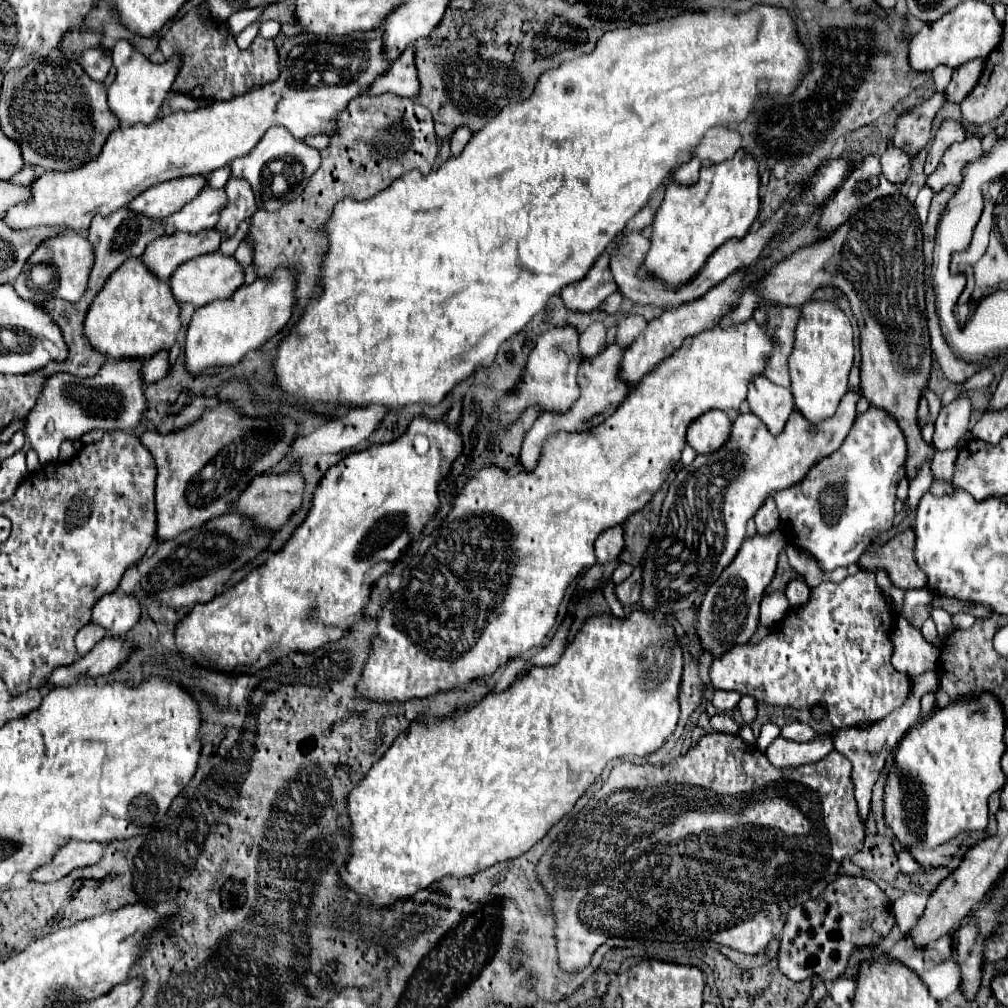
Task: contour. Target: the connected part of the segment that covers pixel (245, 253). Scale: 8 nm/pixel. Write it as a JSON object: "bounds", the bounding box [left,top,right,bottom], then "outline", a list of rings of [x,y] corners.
{"bounds":[235,241,251,269],"outline":[[[241,241],[237,253],[235,253],[235,259],[239,261],[239,265],[245,269],[251,265],[251,247],[247,247],[247,241]]]}

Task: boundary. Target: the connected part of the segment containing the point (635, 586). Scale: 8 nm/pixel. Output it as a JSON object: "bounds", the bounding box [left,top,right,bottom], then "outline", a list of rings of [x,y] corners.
{"bounds":[615,567,643,605],"outline":[[[635,567],[633,575],[615,587],[615,593],[617,593],[617,599],[623,603],[623,605],[635,605],[639,603],[641,599],[641,579],[643,579],[643,567]]]}

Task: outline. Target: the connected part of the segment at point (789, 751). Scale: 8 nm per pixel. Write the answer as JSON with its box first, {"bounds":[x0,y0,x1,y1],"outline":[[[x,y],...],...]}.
{"bounds":[765,737,833,767],"outline":[[[777,737],[769,749],[765,751],[767,759],[775,767],[801,767],[807,763],[815,763],[833,751],[833,743],[829,737],[817,737],[809,743],[791,743],[783,737]]]}

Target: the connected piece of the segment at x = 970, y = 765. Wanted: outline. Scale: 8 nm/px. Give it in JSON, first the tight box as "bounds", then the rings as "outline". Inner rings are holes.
{"bounds":[883,693,1007,849],"outline":[[[979,693],[965,695],[963,699],[959,697],[943,709],[935,709],[935,713],[919,719],[917,727],[911,727],[901,737],[887,771],[883,815],[887,827],[903,845],[923,845],[931,849],[955,839],[961,833],[983,831],[987,827],[987,799],[991,793],[999,791],[1005,785],[1005,775],[999,765],[1003,753],[1007,751],[1007,745],[1003,741],[1005,725],[1007,721],[1001,701],[993,693]]]}

